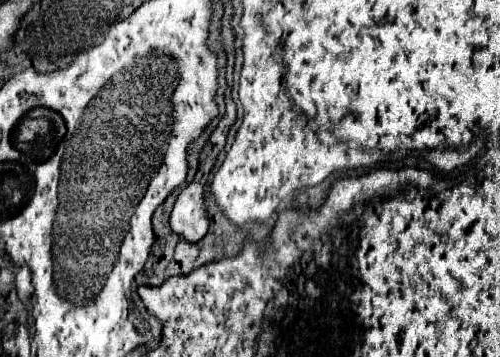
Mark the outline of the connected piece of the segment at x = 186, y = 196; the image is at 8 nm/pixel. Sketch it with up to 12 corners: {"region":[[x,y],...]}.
{"region":[[209,144],[201,154],[199,180],[183,188],[171,212],[171,230],[189,242],[207,234],[203,190],[209,178]]}

